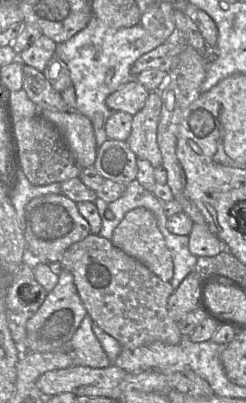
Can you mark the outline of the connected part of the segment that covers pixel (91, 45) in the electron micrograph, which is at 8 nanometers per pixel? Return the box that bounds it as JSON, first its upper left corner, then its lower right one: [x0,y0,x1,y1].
[55,16,163,149]

